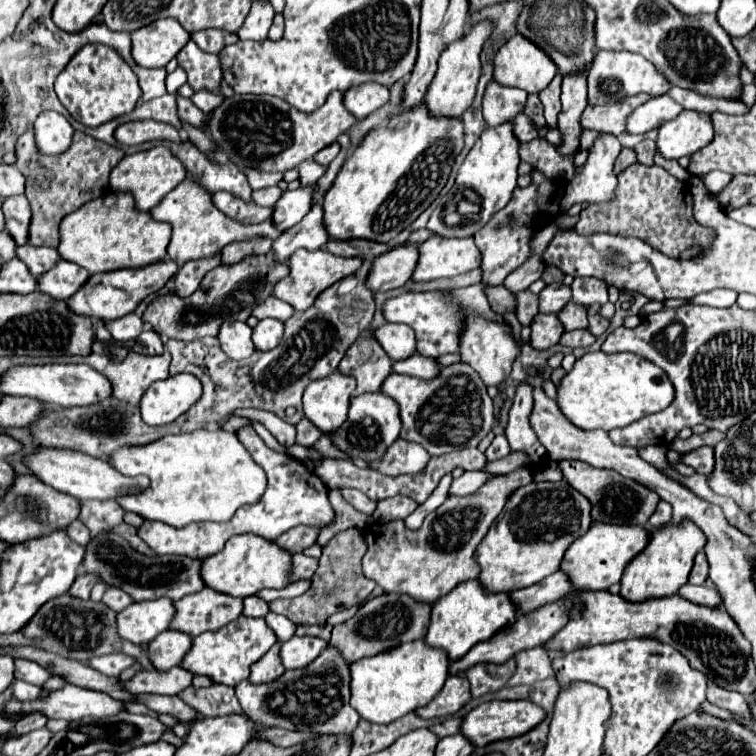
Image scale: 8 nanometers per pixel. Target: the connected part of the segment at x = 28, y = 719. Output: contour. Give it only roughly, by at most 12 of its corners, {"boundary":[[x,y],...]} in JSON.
{"boundary":[[27,714],[15,724],[15,732],[27,734],[47,724],[41,714]]}

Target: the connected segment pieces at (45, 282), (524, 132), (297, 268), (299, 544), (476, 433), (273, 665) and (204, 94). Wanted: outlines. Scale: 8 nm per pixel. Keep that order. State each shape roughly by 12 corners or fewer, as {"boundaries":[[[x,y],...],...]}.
{"boundaries":[[[59,260],[37,278],[37,288],[57,300],[71,298],[91,274]],[[525,114],[513,118],[519,142],[537,138],[537,126]],[[297,250],[273,296],[295,310],[361,266],[327,250]],[[295,526],[277,544],[301,552],[315,544],[317,526]],[[465,362],[433,380],[393,372],[401,438],[431,456],[475,448],[493,400]],[[279,642],[253,664],[249,682],[273,682],[285,672]],[[206,90],[190,99],[205,114],[224,100]]]}

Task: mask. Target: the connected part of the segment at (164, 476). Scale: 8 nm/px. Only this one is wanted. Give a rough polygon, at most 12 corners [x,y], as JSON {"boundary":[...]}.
{"boundary":[[223,428],[117,450],[145,492],[121,508],[179,528],[259,502],[265,472]]}

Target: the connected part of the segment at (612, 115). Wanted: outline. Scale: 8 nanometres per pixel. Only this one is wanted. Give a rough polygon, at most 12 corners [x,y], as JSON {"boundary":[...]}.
{"boundary":[[637,94],[617,104],[587,106],[581,126],[619,136],[625,118],[647,100]]}

